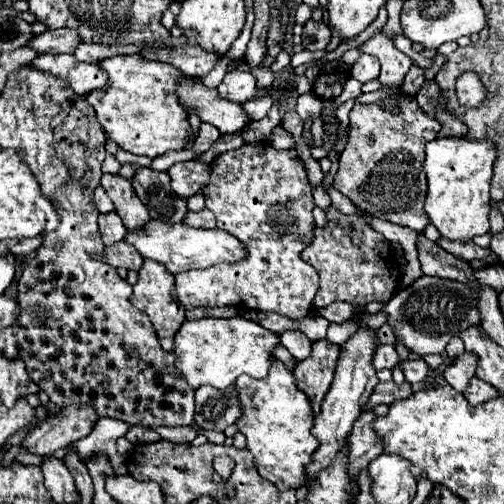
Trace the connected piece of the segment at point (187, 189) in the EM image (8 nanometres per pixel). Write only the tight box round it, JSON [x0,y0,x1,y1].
[168,160,210,200]

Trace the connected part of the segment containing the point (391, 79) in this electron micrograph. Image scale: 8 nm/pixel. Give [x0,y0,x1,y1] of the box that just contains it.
[358,32,412,88]

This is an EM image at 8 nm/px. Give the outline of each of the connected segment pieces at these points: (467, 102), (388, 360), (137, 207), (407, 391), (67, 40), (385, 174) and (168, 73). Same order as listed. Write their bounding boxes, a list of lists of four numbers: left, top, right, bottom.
[[456,72,488,108],[372,346,398,370],[102,174,150,228],[368,382,414,410],[26,28,80,54],[334,96,440,232],[84,54,190,158]]

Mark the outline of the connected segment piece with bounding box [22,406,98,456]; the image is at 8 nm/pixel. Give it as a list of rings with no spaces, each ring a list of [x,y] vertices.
[[[64,408],[60,414],[46,418],[40,426],[32,428],[32,432],[22,440],[22,448],[38,456],[54,454],[58,448],[88,436],[96,420],[98,418],[92,416],[90,408]]]

